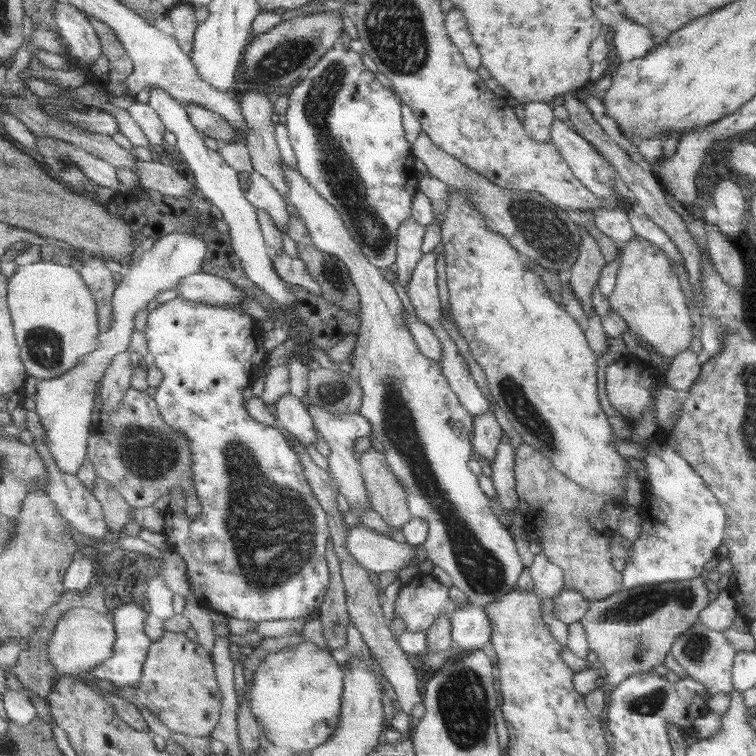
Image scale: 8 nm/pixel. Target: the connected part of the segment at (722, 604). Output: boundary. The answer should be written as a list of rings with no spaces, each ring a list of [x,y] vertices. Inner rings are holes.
[[[724,589],[713,601],[709,601],[699,614],[699,620],[709,629],[723,633],[733,626],[737,614],[737,602],[727,589]]]

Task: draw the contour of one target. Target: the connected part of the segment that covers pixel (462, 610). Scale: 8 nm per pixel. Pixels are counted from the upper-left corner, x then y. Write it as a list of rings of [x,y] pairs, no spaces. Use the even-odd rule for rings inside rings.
[[[469,602],[451,613],[456,645],[466,651],[488,649],[493,642],[493,626],[485,607]]]

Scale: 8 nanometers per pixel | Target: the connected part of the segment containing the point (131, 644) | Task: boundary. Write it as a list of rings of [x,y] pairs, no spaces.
[[[126,603],[115,609],[112,617],[115,621],[118,638],[115,644],[114,656],[88,673],[98,676],[98,679],[111,681],[114,686],[130,687],[136,690],[143,682],[149,652],[154,644],[152,638],[146,634],[146,618],[148,618],[149,613],[147,604],[141,606],[141,604]]]

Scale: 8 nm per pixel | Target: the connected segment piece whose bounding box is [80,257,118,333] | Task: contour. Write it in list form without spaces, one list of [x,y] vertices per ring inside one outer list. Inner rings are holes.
[[[88,257],[80,274],[99,306],[101,332],[109,331],[113,325],[114,297],[118,286],[113,281],[112,272],[106,267],[103,258]]]

